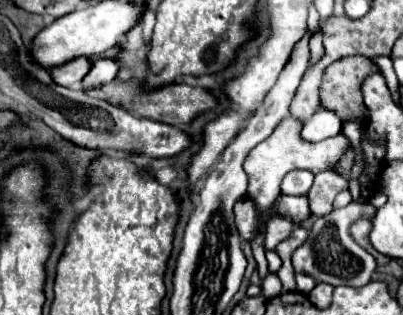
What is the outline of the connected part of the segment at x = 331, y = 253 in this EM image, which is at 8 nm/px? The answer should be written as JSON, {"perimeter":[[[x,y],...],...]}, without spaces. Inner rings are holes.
{"perimeter":[[[350,203],[348,207],[342,209],[334,209],[330,215],[320,217],[314,221],[314,225],[310,227],[310,235],[306,239],[304,245],[300,245],[294,253],[292,253],[292,265],[296,271],[306,273],[310,277],[314,277],[316,281],[324,281],[328,285],[348,285],[348,287],[364,287],[372,273],[376,271],[376,261],[374,257],[364,251],[350,235],[348,227],[352,225],[352,221],[366,217],[372,219],[376,215],[376,209],[368,203],[368,207],[358,207],[358,203]]]}

